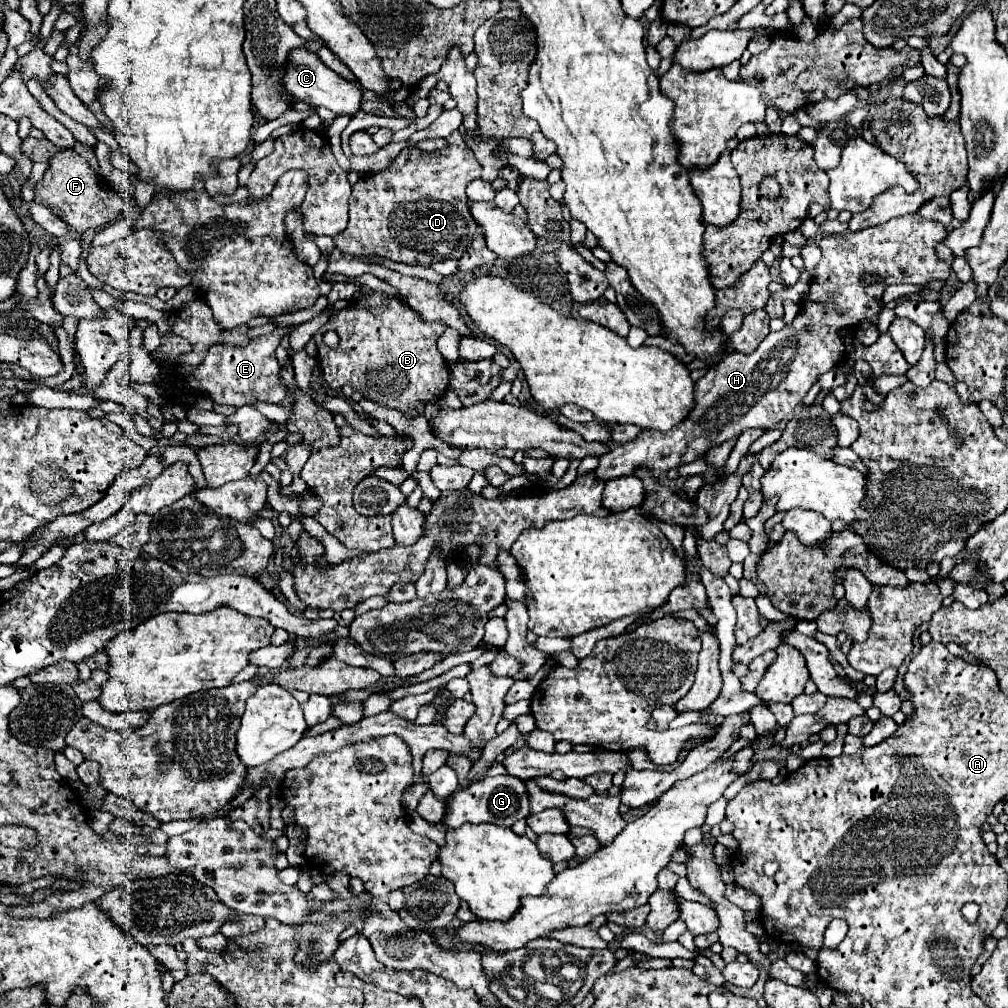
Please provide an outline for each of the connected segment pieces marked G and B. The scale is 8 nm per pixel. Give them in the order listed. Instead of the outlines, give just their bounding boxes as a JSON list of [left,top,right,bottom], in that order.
[[444,774,530,828],[312,292,450,412]]

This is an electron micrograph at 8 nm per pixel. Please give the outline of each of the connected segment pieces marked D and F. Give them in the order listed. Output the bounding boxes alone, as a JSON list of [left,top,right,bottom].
[[334,132,482,266],[36,148,124,232]]

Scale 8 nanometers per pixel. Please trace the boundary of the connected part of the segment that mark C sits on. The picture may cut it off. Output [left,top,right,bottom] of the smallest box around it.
[284,48,362,116]

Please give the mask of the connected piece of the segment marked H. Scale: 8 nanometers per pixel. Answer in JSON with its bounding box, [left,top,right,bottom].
[596,214,950,480]

